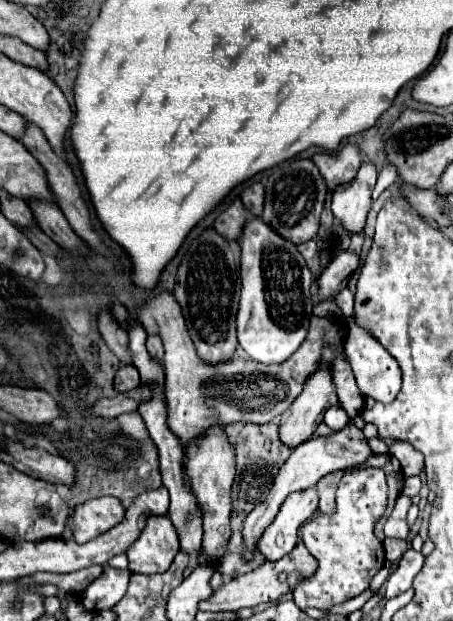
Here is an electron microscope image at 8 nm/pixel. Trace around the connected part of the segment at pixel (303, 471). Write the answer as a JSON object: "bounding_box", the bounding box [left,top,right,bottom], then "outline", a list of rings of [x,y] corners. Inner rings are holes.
{"bounding_box":[243,421,371,561],"outline":[[[349,421],[349,425],[345,425],[341,431],[337,433],[331,433],[329,437],[315,437],[315,439],[309,439],[305,443],[301,443],[299,447],[295,447],[291,451],[291,457],[285,461],[285,465],[279,469],[277,473],[277,479],[269,491],[269,495],[265,497],[263,503],[259,503],[247,517],[245,517],[245,523],[243,523],[243,545],[245,545],[245,551],[243,551],[243,561],[251,561],[255,557],[255,551],[257,551],[257,541],[261,539],[263,531],[273,523],[273,519],[277,517],[283,501],[287,499],[289,493],[295,493],[295,491],[303,491],[303,489],[309,489],[313,485],[317,485],[317,481],[333,471],[339,471],[339,469],[353,469],[357,465],[361,465],[365,461],[365,457],[371,455],[371,449],[367,445],[367,439],[363,437],[361,429],[357,429],[353,425],[353,421]]]}

